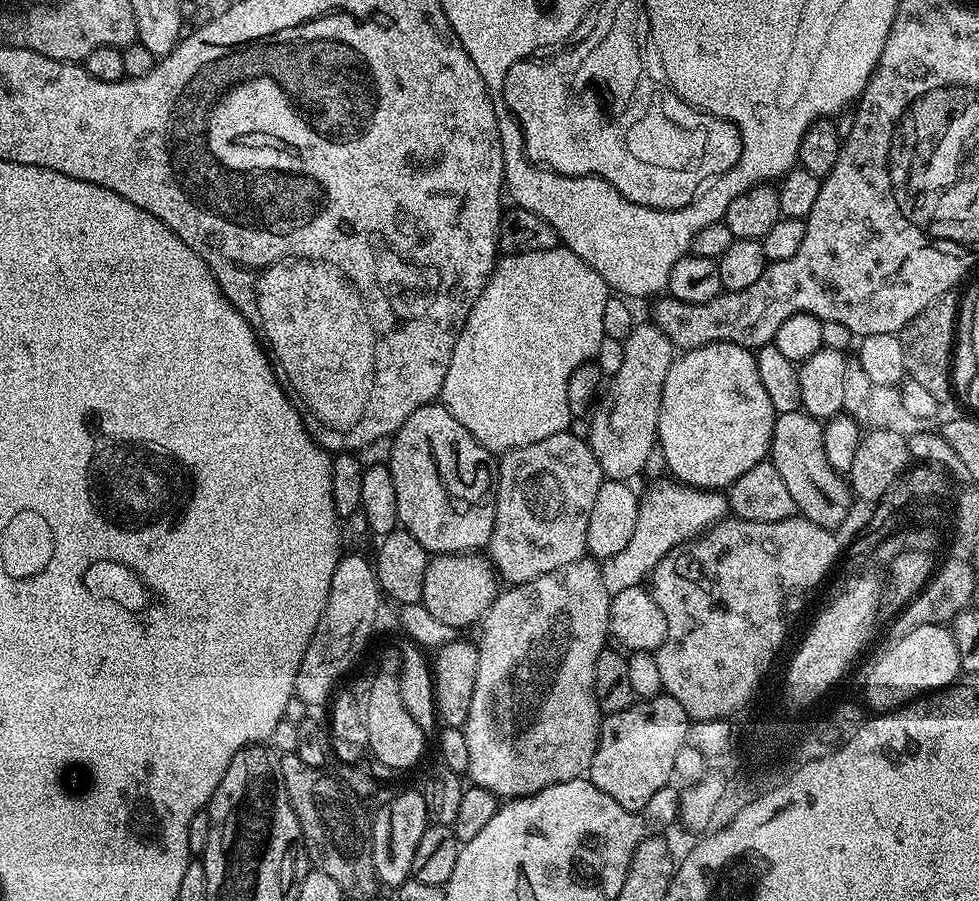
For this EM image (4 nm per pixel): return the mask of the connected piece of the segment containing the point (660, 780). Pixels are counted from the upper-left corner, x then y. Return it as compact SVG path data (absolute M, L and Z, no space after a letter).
M667 694L659 695L653 700L641 699L621 712L609 712L600 722L598 746L594 750L592 765L586 776L594 786L598 786L598 790L602 790L602 794L610 794L610 798L614 798L614 802L622 806L625 812L643 813L650 798L654 798L654 794L658 794L662 786L670 783L674 776L674 760L678 750L690 736L690 721L686 710L682 710L682 702Z

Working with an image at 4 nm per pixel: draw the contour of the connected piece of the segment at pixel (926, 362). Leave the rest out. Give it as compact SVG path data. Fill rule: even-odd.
M956 288L938 294L898 333L905 375L914 382L920 383L933 395L937 413L944 418L955 415L958 408L957 397L951 386L951 357L952 346L955 343L956 316L960 297Z

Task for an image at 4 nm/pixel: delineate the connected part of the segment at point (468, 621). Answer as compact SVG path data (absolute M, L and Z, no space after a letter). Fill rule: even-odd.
M436 554L426 566L426 582L422 586L423 606L453 630L479 625L488 607L498 595L498 577L491 559L480 554Z

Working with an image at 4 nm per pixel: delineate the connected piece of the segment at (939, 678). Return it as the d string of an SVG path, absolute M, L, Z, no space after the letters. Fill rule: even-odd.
M923 624L910 630L906 638L898 638L887 646L889 648L873 662L872 669L864 676L863 699L867 707L877 713L903 708L925 694L957 683L959 676L956 675L961 675L960 655L951 627L943 624Z

